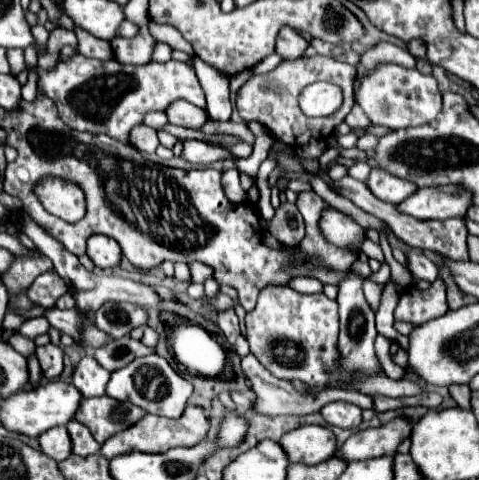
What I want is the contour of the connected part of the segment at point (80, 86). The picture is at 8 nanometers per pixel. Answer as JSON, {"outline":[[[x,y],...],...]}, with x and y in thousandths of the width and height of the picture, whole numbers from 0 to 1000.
{"outline":[[[167,110],[142,127],[121,127],[109,148],[79,144],[79,181],[121,219],[125,248],[159,273],[217,277],[246,294],[267,294],[280,260],[296,256],[305,231],[342,231],[351,215],[388,206],[426,223],[426,190],[405,148],[405,119],[388,131],[313,127],[305,135],[255,135],[246,127],[205,127]]]}

